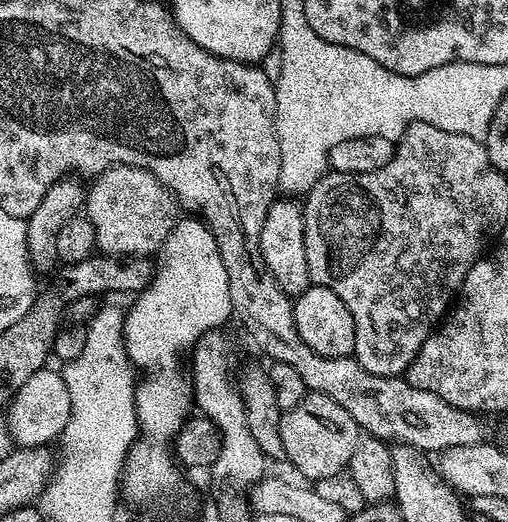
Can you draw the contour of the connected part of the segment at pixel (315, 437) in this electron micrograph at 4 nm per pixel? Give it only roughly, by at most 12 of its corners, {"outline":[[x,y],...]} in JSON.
{"outline":[[311,392],[281,413],[286,462],[309,480],[345,473],[354,416]]}

